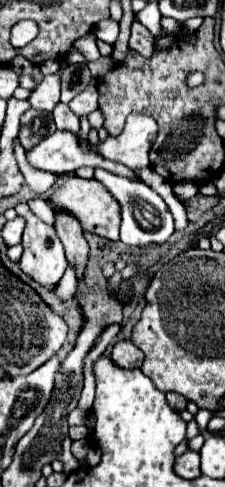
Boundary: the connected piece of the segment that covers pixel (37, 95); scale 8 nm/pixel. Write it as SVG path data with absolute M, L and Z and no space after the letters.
M58 73L46 75L44 81L28 97L28 103L32 107L46 107L48 111L52 111L52 107L58 101L60 101L60 75Z

